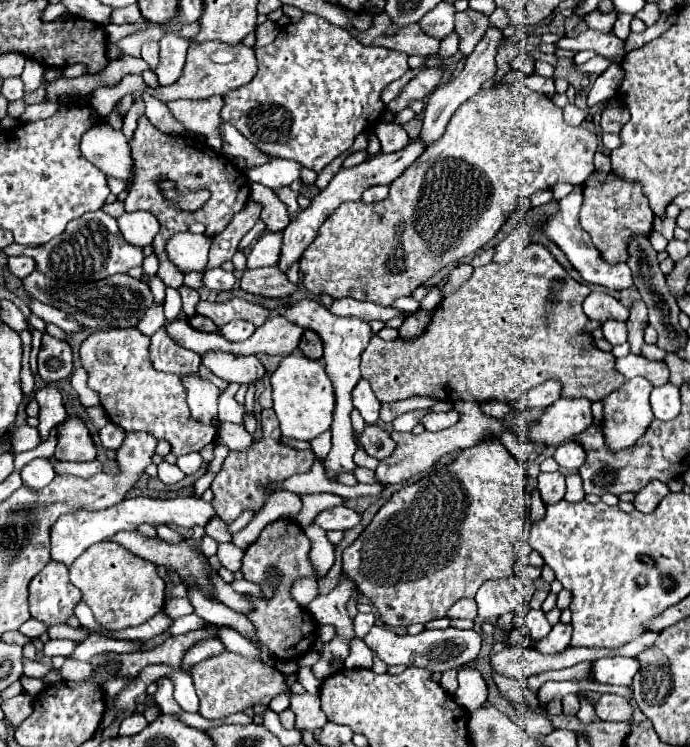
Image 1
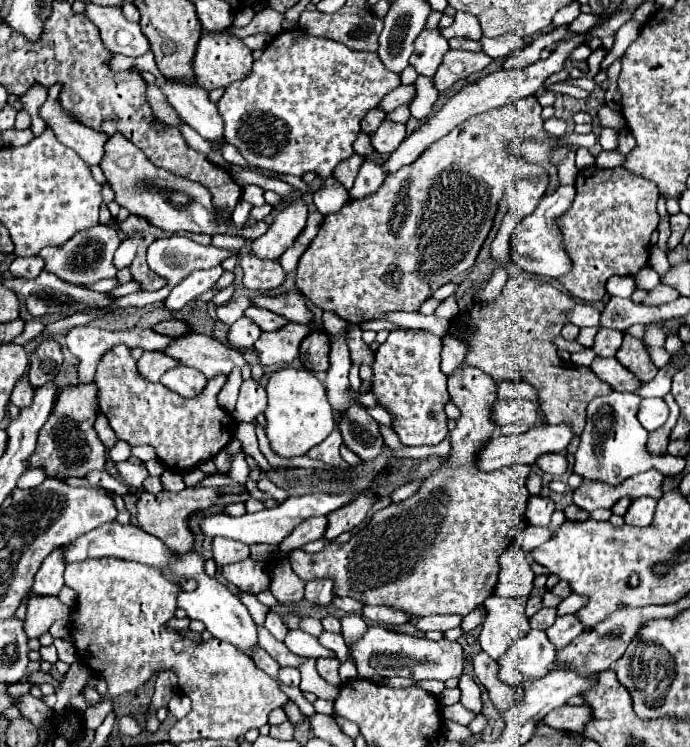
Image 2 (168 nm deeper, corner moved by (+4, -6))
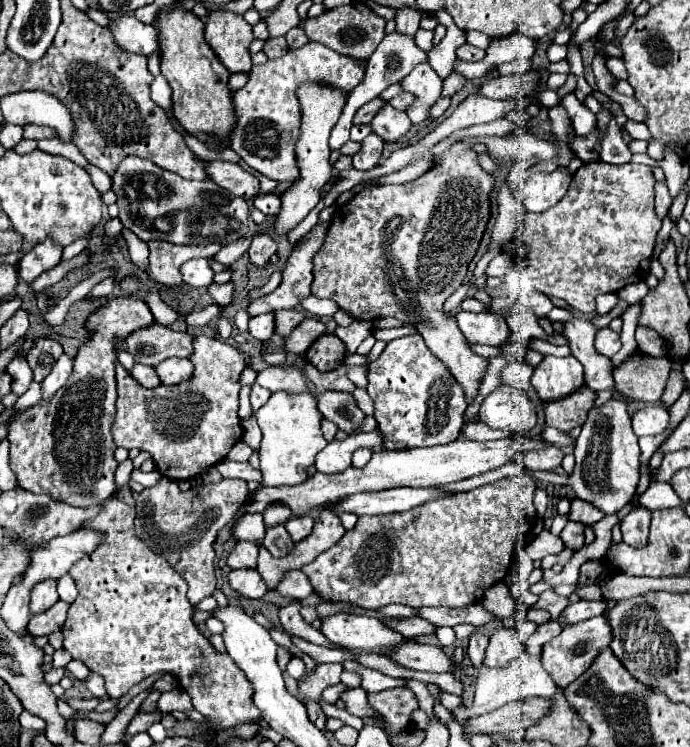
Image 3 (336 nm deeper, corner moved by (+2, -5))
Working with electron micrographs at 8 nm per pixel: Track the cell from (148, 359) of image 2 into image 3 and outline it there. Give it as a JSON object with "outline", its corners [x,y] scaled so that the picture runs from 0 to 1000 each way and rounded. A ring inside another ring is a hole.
{"outline":[[[196,489],[190,497],[190,505],[210,521],[225,521],[233,515],[233,510],[225,505],[222,491],[213,491],[213,489]]]}

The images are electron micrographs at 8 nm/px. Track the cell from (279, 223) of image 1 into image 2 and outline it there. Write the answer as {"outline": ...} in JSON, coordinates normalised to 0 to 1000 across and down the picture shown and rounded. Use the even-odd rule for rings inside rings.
{"outline":[[[164,179],[158,185],[158,206],[152,209],[152,217],[146,220],[149,233],[155,236],[164,257],[167,257],[167,270],[172,270],[175,276],[181,276],[190,286],[199,289],[210,289],[216,292],[225,303],[242,308],[242,311],[288,311],[288,313],[349,313],[352,319],[370,321],[375,316],[381,316],[390,305],[387,297],[372,297],[367,303],[352,303],[349,308],[341,305],[341,300],[332,295],[326,297],[326,292],[320,292],[320,297],[314,297],[314,284],[309,281],[306,273],[306,260],[297,249],[286,246],[286,244],[274,244],[265,238],[257,238],[228,222],[222,222],[213,209],[187,187],[181,187],[181,182]],[[248,257],[262,257],[274,262],[274,270],[259,278],[257,273],[248,270]]]}

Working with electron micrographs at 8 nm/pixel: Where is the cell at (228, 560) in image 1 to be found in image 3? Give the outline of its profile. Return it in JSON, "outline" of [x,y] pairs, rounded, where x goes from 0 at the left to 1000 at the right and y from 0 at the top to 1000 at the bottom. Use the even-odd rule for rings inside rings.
{"outline":[[[343,762],[332,767],[332,783],[338,791],[343,791],[352,799],[361,802],[378,802],[387,788],[381,783],[381,775],[375,772],[372,762]]]}

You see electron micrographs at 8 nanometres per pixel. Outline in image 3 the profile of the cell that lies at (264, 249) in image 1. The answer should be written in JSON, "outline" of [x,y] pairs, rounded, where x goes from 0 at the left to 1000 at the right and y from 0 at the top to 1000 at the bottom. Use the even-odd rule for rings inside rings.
{"outline":[[[445,108],[445,114],[433,114],[430,116],[430,130],[436,138],[436,170],[433,170],[433,189],[428,194],[428,213],[430,213],[430,224],[436,229],[433,240],[407,261],[410,269],[410,280],[407,288],[401,293],[401,315],[404,312],[419,312],[422,307],[430,304],[433,296],[439,296],[445,290],[445,285],[462,272],[465,266],[465,253],[480,242],[483,226],[477,221],[477,181],[480,173],[486,170],[488,159],[494,157],[494,149],[503,138],[503,124],[491,122],[474,111],[457,111],[457,108]]]}

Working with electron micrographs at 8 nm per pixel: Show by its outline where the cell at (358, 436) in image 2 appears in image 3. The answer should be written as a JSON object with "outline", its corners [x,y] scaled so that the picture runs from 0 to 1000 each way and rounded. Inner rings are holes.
{"outline":[[[459,523],[457,534],[459,534],[459,545],[471,561],[483,564],[491,574],[497,574],[506,582],[517,580],[517,572],[526,566],[529,556],[514,542],[514,534],[509,526],[497,526],[497,523],[462,526]]]}

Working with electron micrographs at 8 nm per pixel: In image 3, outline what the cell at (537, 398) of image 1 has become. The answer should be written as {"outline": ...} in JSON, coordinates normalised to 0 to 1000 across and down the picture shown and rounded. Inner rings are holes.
{"outline":[[[726,515],[700,534],[694,561],[735,580],[767,580],[778,566],[778,548],[749,518]]]}

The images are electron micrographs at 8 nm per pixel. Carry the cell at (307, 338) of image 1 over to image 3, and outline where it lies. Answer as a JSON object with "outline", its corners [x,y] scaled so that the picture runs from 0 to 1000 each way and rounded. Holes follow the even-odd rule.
{"outline":[[[468,448],[451,462],[451,467],[445,467],[442,481],[451,483],[462,497],[483,497],[500,481],[500,462],[488,448]]]}

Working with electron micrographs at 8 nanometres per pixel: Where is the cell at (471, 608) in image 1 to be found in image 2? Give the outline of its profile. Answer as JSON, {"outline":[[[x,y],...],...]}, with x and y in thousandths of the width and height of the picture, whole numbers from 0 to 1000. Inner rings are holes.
{"outline":[[[636,822],[636,825],[622,825],[622,827],[607,827],[604,830],[604,841],[610,846],[619,846],[619,843],[651,843],[651,841],[662,841],[668,838],[668,830],[671,825],[665,822]]]}

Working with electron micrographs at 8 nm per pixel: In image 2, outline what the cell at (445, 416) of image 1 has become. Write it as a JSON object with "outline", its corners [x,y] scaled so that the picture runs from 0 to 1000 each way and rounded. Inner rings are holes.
{"outline":[[[570,442],[549,463],[541,485],[541,522],[552,544],[558,544],[572,565],[570,573],[587,597],[625,597],[645,589],[648,557],[643,542],[654,535],[648,522],[649,505],[639,497],[638,451],[622,442]]]}

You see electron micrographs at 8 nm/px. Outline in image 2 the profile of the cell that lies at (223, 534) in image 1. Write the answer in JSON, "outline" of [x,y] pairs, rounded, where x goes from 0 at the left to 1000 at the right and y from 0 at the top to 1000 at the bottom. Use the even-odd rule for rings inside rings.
{"outline":[[[312,718],[309,720],[309,747],[312,747],[312,752],[317,758],[349,752],[358,744],[361,744],[361,731],[343,726],[343,723],[320,720],[320,718]]]}

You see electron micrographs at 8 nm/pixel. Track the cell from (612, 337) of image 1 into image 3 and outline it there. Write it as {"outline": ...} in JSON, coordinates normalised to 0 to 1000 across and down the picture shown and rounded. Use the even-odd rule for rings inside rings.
{"outline":[[[883,438],[877,440],[868,440],[862,446],[862,467],[877,475],[877,478],[888,478],[897,467],[900,467],[900,454],[897,454],[897,446],[886,443]]]}

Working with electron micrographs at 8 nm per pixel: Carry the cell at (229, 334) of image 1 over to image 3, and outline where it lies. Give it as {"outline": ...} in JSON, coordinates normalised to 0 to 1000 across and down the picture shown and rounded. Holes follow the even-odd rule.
{"outline":[[[384,419],[384,422],[367,424],[361,430],[361,446],[375,456],[393,454],[393,448],[399,446],[399,419]]]}

